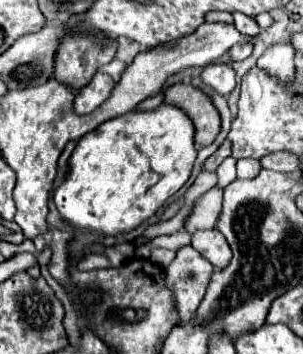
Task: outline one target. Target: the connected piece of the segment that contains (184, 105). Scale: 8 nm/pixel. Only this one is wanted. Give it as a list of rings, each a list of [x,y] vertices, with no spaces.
[[[176,83],[166,89],[166,103],[176,105],[188,113],[196,127],[196,145],[210,145],[220,133],[220,115],[210,97],[194,85]]]

